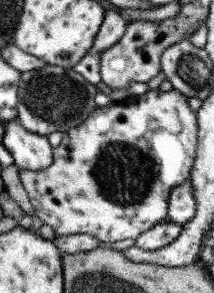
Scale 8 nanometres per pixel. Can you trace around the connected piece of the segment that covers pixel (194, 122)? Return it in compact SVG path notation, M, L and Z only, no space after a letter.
M149 89L144 94L131 95L130 105L95 108L79 126L62 134L60 144L53 149L51 165L33 172L20 169L19 178L35 209L34 214L43 224L51 226L57 236L86 234L108 246L117 240L135 240L147 229L165 221L173 188L190 178L197 140L198 118L189 108L189 98L175 89L167 92Z

